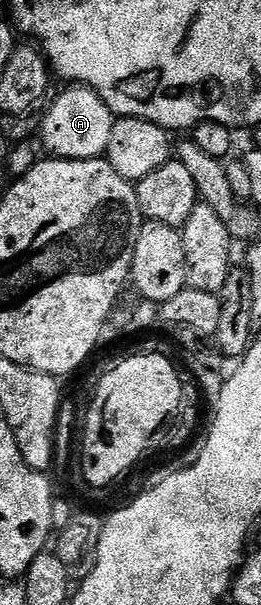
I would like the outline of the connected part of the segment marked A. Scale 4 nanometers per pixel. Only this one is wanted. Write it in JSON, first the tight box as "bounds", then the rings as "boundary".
{"bounds":[39,87,115,159],"boundary":[[[65,87],[65,90],[52,98],[53,106],[45,113],[45,122],[41,125],[39,136],[44,145],[44,152],[50,158],[63,159],[91,159],[104,158],[109,151],[111,143],[111,127],[115,115],[99,99],[93,89],[84,87]]]}

